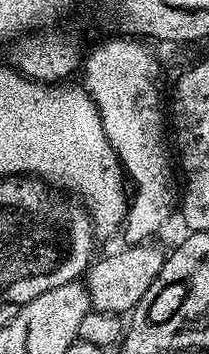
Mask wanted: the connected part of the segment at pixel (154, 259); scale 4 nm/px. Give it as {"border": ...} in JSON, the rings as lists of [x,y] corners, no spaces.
{"border":[[[125,244],[122,245],[122,250],[117,250],[106,258],[98,257],[90,265],[83,281],[92,309],[104,314],[125,316],[139,304],[139,300],[143,300],[143,292],[151,288],[155,276],[159,276],[167,257],[164,249],[161,251],[159,247],[153,245]]]}

